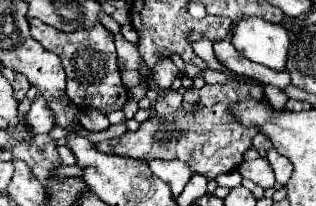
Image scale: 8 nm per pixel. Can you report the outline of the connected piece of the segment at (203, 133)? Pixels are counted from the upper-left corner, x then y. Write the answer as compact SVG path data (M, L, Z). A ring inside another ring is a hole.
M229 81L225 85L203 85L201 89L189 89L183 99L183 109L173 115L155 115L139 125L137 131L125 131L121 137L111 141L101 141L99 151L113 155L127 155L141 161L151 159L181 159L193 173L199 173L207 179L215 179L221 173L235 171L243 163L245 151L251 147L251 139L259 133L259 127L245 127L231 113L231 105L245 99L265 101L265 93L259 85L247 85ZM199 101L199 107L193 109L193 103Z

